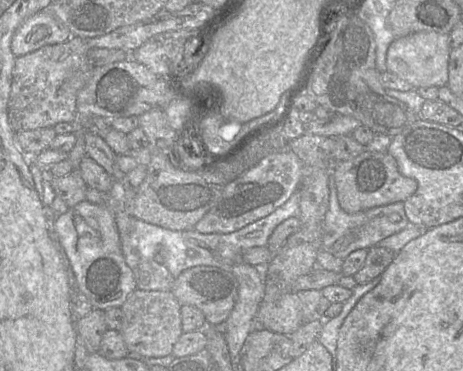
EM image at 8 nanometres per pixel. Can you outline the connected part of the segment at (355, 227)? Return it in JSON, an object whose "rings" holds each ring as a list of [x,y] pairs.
{"rings":[[[331,174],[329,177],[329,206],[322,222],[323,248],[330,252],[334,244],[346,234],[354,234],[356,239],[346,249],[359,247],[374,247],[385,238],[400,232],[410,222],[404,209],[404,202],[396,202],[384,206],[374,207],[353,214],[346,213],[339,204],[335,179]]]}

